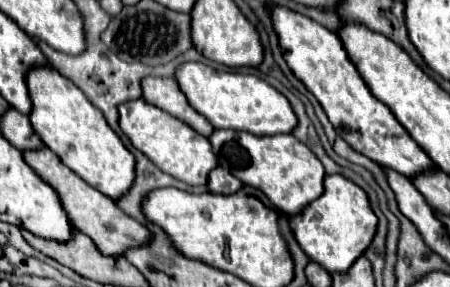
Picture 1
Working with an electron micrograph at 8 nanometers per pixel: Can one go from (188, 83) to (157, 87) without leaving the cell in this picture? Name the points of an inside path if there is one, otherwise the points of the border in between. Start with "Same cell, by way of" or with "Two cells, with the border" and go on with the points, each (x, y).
Two cells, with the border (173, 76), (179, 90), (185, 95), (191, 108), (201, 114), (201, 116), (204, 116), (204, 119), (207, 119), (214, 126), (214, 129)

